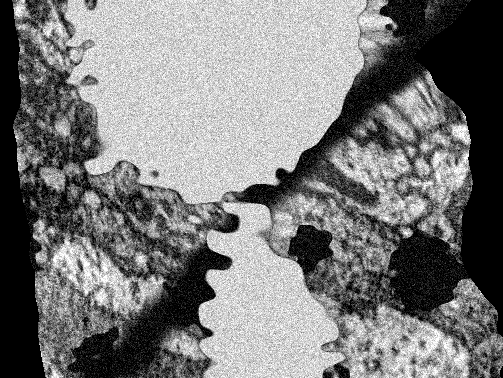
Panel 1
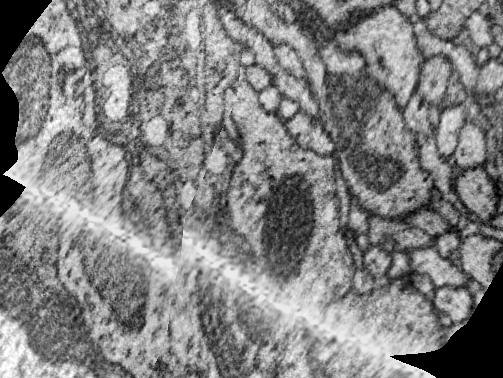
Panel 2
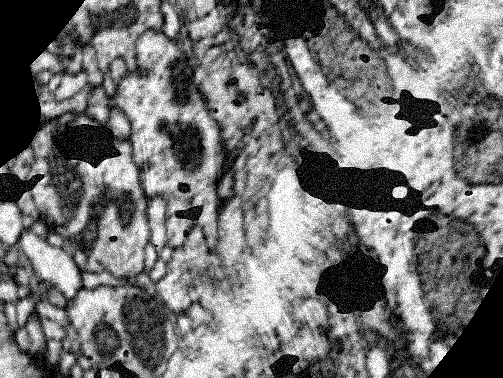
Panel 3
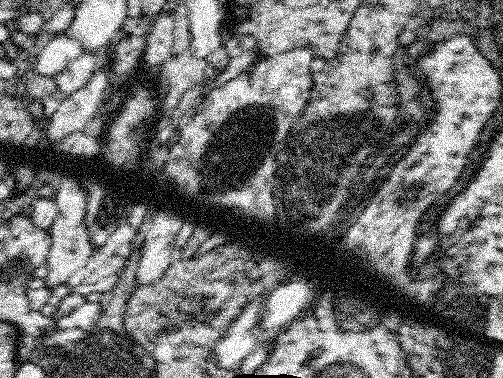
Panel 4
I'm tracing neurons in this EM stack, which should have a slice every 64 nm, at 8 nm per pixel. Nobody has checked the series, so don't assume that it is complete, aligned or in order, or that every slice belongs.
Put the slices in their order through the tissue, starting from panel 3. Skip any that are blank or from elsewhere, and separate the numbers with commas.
3, 1, 2, 4

